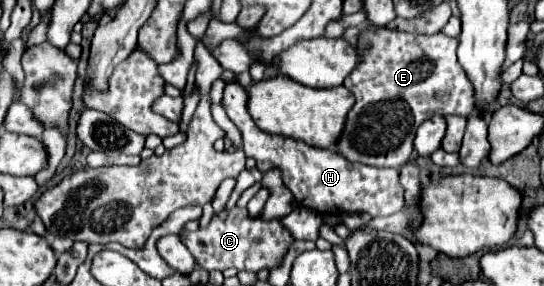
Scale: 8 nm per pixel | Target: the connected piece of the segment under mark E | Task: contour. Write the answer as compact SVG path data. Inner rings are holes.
M385 27L359 33L359 55L363 57L357 69L345 79L345 87L355 95L355 107L347 115L345 131L337 149L345 159L371 167L401 167L411 159L417 127L431 115L463 115L469 117L475 109L473 87L457 61L457 39L435 35L413 35L389 31Z

